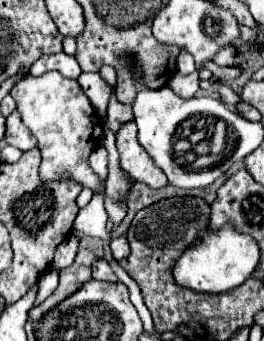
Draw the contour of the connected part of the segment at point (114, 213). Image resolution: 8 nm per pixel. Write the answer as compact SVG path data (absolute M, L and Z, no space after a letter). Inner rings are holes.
M106 197L106 213L108 213L108 219L114 223L114 227L118 227L126 215L126 205L118 205Z

